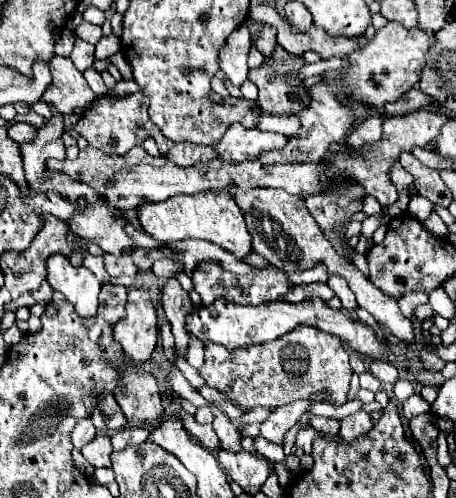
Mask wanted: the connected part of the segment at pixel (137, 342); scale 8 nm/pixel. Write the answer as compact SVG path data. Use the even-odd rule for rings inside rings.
M132 288L128 292L126 316L114 326L114 340L120 342L126 356L144 364L158 340L158 316L146 290Z

